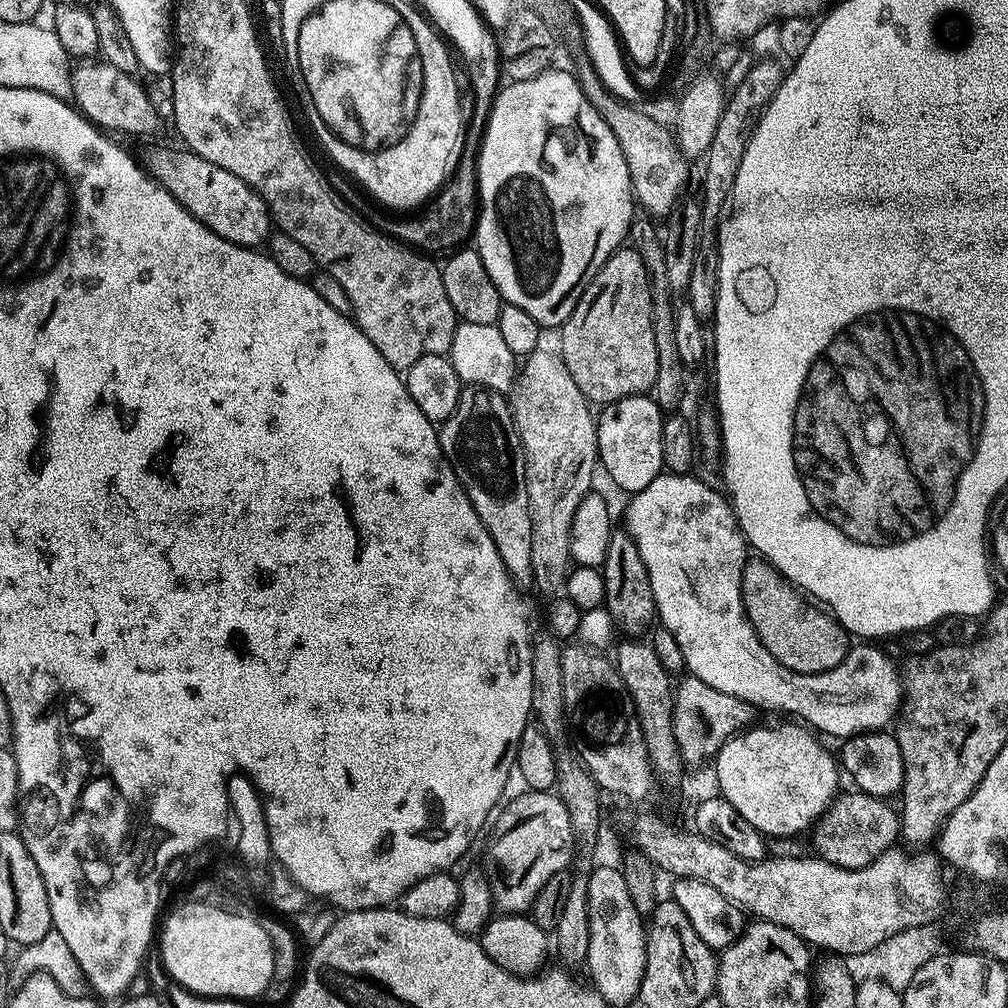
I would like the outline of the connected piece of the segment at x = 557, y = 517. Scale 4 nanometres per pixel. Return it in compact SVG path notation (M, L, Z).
M537 350L523 361L522 367L519 369L518 375L515 377L515 383L510 391L510 407L512 409L512 417L516 422L516 429L520 434L520 441L524 445L524 454L526 457L526 475L528 477L528 502L532 505L532 545L530 546L530 562L532 563L531 579L536 579L536 584L544 592L559 593L561 589L568 583L569 571L573 567L574 561L571 554L570 542L570 526L575 510L579 502L587 495L592 484L592 471L598 468L598 453L596 451L596 420L590 409L590 401L582 394L582 390L578 390L578 386L574 382L574 378L570 378L570 370L566 370L564 361L559 355L552 356L545 350Z

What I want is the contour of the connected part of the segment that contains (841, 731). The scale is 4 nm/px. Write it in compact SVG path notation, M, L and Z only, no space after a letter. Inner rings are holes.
M692 474L656 476L650 486L629 499L632 501L624 512L624 524L628 527L625 528L626 535L638 546L646 574L650 574L659 623L667 632L674 634L674 642L678 642L678 650L682 650L685 669L706 682L706 686L722 690L722 694L734 694L734 698L750 702L757 710L769 708L772 712L789 712L805 720L809 729L817 728L828 736L847 738L858 736L862 731L883 729L892 711L895 708L897 711L898 695L902 690L897 665L892 665L872 645L875 643L860 642L857 648L856 645L849 647L846 658L842 658L834 670L795 672L782 666L782 662L762 646L744 612L740 587L744 566L750 559L750 545L734 519L729 501L694 477Z

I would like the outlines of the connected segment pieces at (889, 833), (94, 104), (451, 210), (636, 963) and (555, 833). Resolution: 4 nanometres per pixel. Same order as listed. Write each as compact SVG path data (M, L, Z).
M859 790L837 795L810 829L815 855L834 866L860 868L874 862L879 855L901 839L901 817L887 799L867 796Z
M96 62L81 63L84 65L80 69L77 67L72 74L72 93L79 111L101 130L117 128L120 132L133 132L136 136L154 131L160 124L160 116L147 90L139 84L139 79L122 73L108 63L92 63Z
M480 108L480 112L470 112L470 114L476 118L476 124L468 120L463 129L460 161L456 164L455 172L448 177L447 184L432 197L430 203L423 210L417 211L415 214L388 214L392 216L388 216L384 220L385 226L383 225L383 227L395 239L428 254L436 254L432 252L440 252L443 248L448 248L447 250L455 249L457 246L463 245L467 241L464 239L467 236L469 239L476 231L478 219L478 161L480 145L484 142L484 133L488 127L489 116L484 112L484 108Z
M593 867L588 887L588 921L590 950L586 968L592 971L595 991L609 1006L631 1005L644 977L648 937L642 913L634 906L630 890L626 890L626 878L619 867Z
M524 790L521 793L499 809L496 825L495 820L491 825L488 853L484 856L483 871L493 905L504 914L527 913L536 901L536 895L544 891L549 878L573 863L576 850L570 814L566 814L560 797L552 792Z

